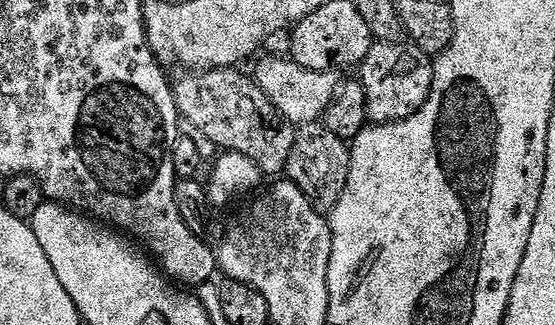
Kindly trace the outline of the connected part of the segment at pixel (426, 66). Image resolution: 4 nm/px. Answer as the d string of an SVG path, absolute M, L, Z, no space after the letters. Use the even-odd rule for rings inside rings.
M375 41L361 64L360 73L367 119L374 124L402 122L428 100L434 79L434 64L431 55L419 46Z

